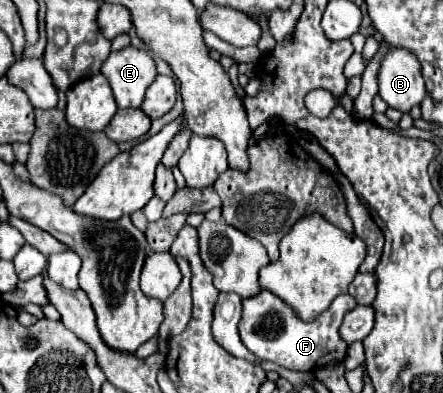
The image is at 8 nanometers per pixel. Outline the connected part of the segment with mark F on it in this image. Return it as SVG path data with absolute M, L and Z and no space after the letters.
M263 288L257 296L243 300L243 318L239 322L239 334L243 344L259 358L275 362L289 370L313 372L331 362L343 362L347 344L339 334L343 316L357 306L357 300L351 294L341 294L333 300L331 308L323 312L313 322L303 322L299 314L283 302L277 294Z

